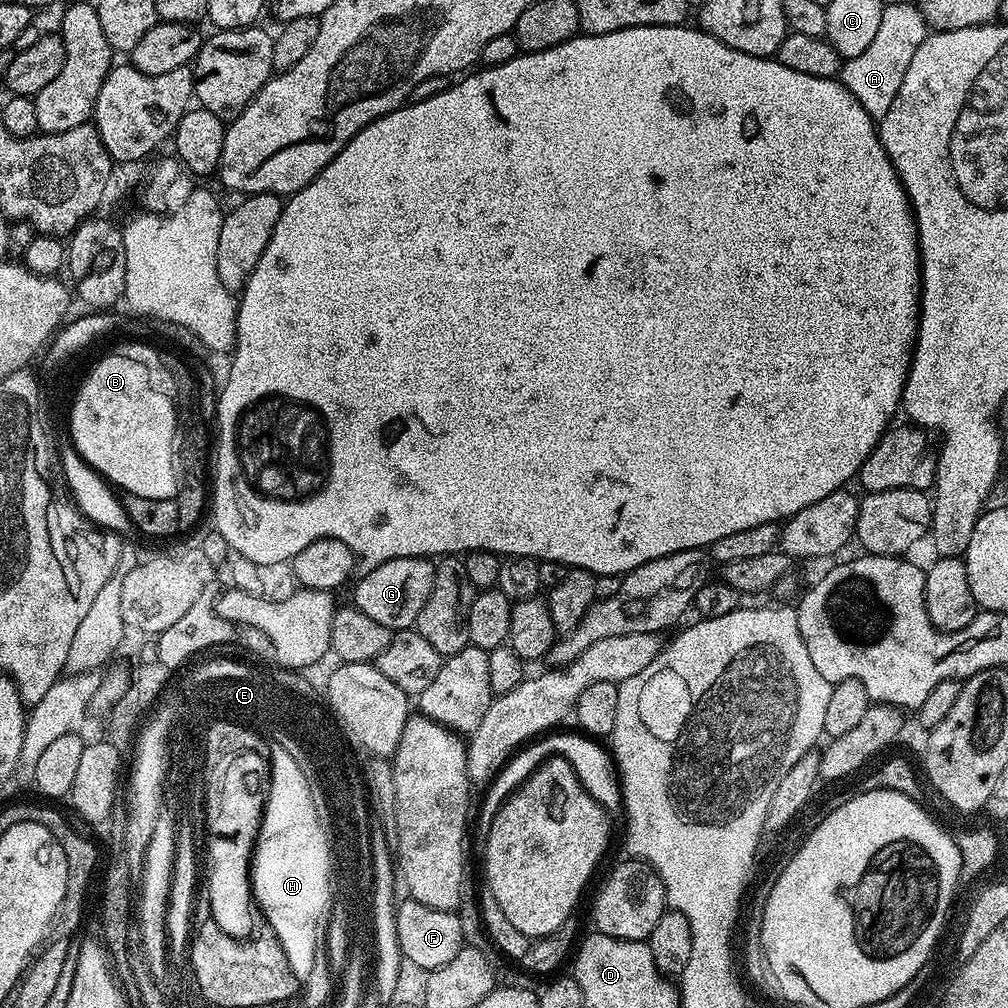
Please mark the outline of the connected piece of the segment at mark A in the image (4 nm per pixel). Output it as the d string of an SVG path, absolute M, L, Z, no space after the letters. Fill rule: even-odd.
M888 2L882 10L882 19L870 46L866 46L862 54L847 57L843 61L838 77L840 83L850 90L854 98L858 98L858 102L862 102L862 110L866 110L873 120L878 122L886 118L886 110L890 110L894 98L898 98L898 90L902 90L902 78L906 78L906 70L914 59L914 50L922 46L929 34L929 26L915 3Z

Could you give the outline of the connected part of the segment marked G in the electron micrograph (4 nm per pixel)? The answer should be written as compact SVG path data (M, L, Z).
M411 556L410 558L394 558L390 562L382 562L376 568L368 568L360 581L357 579L356 600L354 607L362 610L362 614L370 614L374 622L393 630L408 630L413 627L422 610L426 606L426 598L430 598L430 590L434 586L436 565L427 556Z

